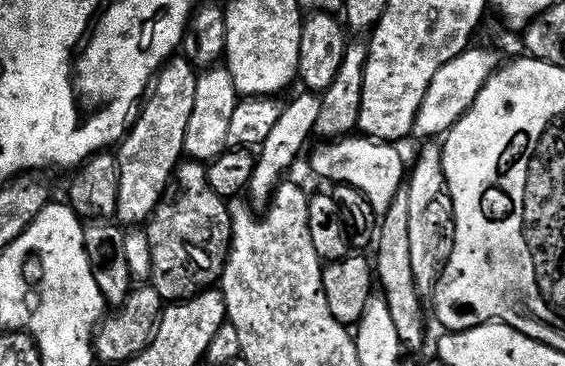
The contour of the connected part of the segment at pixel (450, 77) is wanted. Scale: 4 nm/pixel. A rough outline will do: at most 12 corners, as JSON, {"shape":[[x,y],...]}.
{"shape":[[467,48],[441,68],[413,135],[445,137],[499,67]]}

